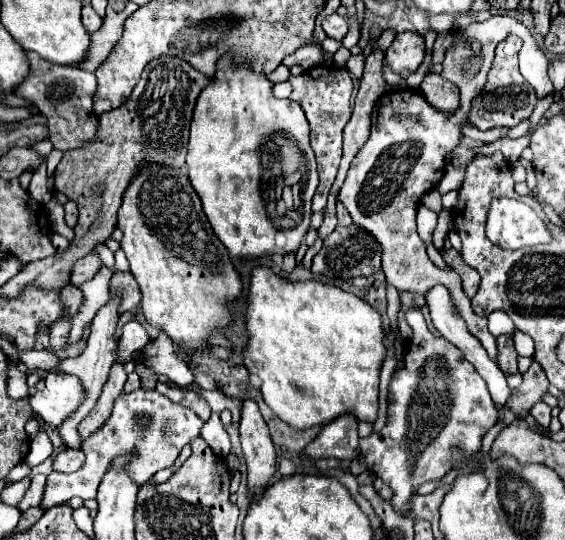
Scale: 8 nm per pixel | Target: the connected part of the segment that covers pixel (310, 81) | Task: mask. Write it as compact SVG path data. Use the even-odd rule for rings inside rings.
M317 66L317 68L305 70L301 76L289 76L289 82L293 86L289 100L297 102L303 108L311 126L311 148L317 156L317 166L319 166L319 176L321 176L319 188L313 196L313 212L323 212L327 204L327 194L337 176L337 166L341 160L341 132L351 118L349 100L353 92L353 82L347 70L337 70L329 66Z

